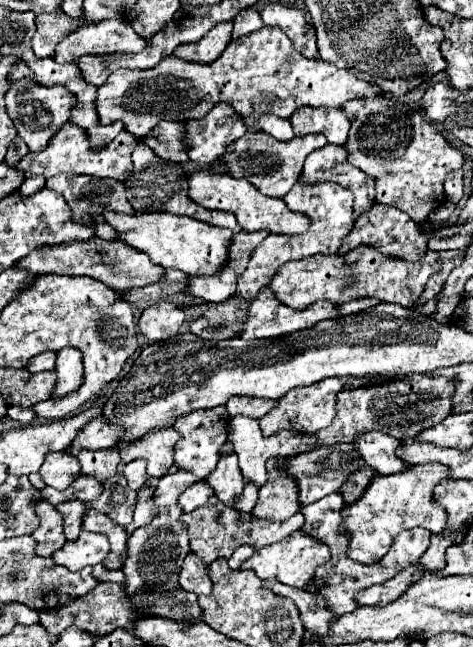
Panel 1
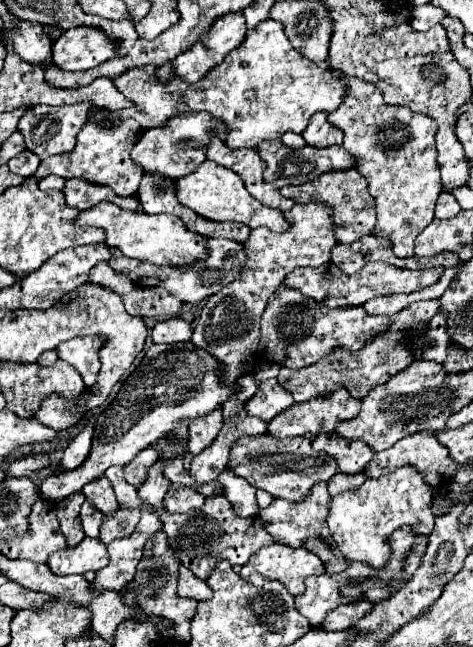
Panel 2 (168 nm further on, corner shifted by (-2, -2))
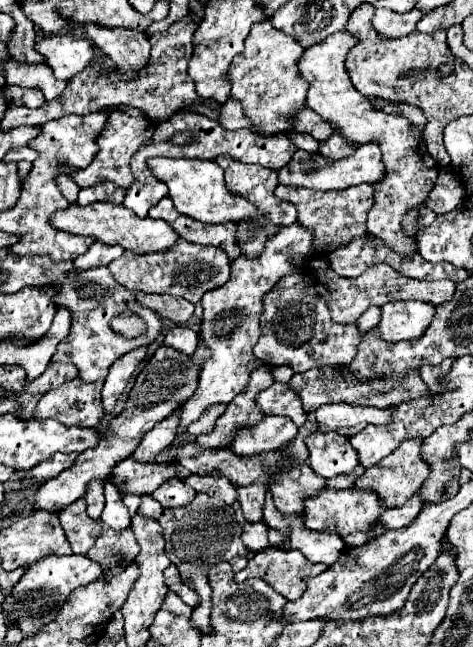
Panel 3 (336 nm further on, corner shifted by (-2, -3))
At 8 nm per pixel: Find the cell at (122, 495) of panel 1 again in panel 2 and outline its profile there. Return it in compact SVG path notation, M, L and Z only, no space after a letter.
M117 509L115 513L107 515L103 525L101 525L101 535L99 541L101 543L111 543L111 539L117 537L127 537L131 535L131 531L135 531L137 523L139 523L141 513L139 511L127 511L127 509Z

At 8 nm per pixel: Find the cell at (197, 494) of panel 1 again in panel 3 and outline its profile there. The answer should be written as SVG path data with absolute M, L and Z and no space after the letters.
M171 478L153 492L153 498L165 508L179 508L191 504L195 500L195 494L197 492L193 488L187 488L187 484L183 484L179 478Z

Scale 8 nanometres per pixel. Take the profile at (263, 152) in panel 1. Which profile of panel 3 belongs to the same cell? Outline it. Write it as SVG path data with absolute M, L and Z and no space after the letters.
M363 144L363 146L355 148L355 152L349 158L333 160L333 162L327 160L325 156L321 156L319 152L311 154L305 150L297 150L295 156L291 158L291 162L277 170L277 176L279 176L279 184L285 184L285 186L303 186L303 188L313 188L313 190L341 190L341 188L355 186L361 182L373 184L375 180L381 180L383 162L381 162L379 146L375 146L375 144Z

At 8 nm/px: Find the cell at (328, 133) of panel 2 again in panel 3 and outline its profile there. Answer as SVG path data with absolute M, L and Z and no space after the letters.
M331 134L327 140L319 142L319 152L329 158L329 160L339 160L339 158L347 158L355 148L343 144L343 136L339 134Z

